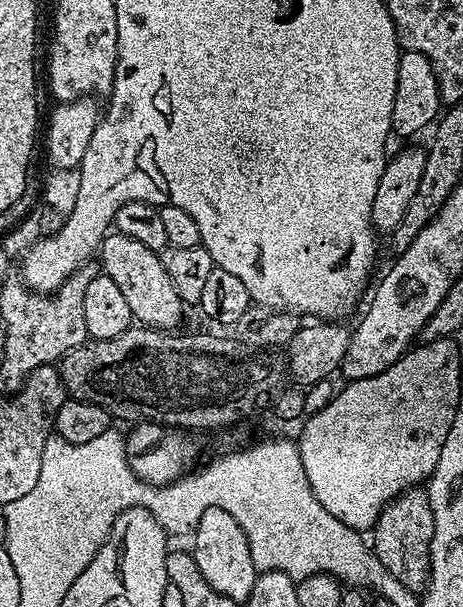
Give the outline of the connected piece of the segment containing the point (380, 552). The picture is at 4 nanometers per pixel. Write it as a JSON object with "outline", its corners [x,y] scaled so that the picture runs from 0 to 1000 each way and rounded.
{"outline":[[[905,801],[879,806],[832,832],[810,862],[806,906],[823,932],[883,970],[911,970],[927,954],[937,865],[931,829],[920,809]]]}

